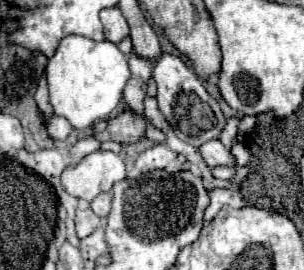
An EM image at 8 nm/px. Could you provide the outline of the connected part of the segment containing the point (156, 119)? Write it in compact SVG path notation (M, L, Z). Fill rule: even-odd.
M146 96L144 100L144 115L146 119L159 130L167 130L164 117L158 109L155 97Z

